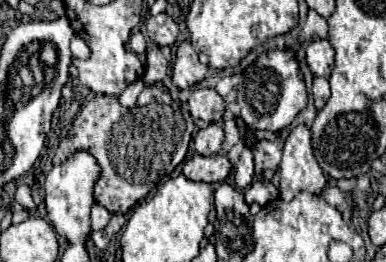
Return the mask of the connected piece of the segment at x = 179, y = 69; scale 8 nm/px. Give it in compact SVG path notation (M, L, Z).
M181 42L173 62L173 74L171 74L173 84L179 90L185 90L201 82L205 76L207 76L207 64L199 62L199 54L191 46L191 42Z

